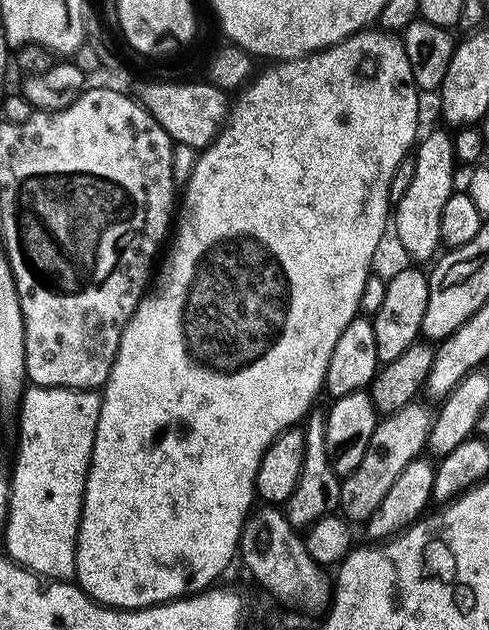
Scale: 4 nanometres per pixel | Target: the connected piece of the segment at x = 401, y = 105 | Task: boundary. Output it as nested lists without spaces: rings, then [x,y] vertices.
[[[382,28],[360,30],[358,34],[351,34],[343,42],[315,54],[279,60],[268,66],[271,67],[260,69],[234,95],[227,121],[219,135],[204,150],[198,151],[193,172],[182,187],[181,205],[173,222],[173,233],[154,275],[153,285],[127,321],[117,348],[117,360],[109,372],[107,385],[101,390],[103,403],[83,493],[74,577],[79,589],[100,606],[142,610],[145,606],[173,602],[218,583],[215,581],[222,576],[223,569],[231,561],[236,561],[243,523],[252,513],[251,501],[257,498],[255,477],[263,453],[280,432],[292,429],[306,419],[319,390],[321,394],[324,389],[329,356],[333,356],[333,348],[337,348],[337,340],[341,340],[345,324],[352,322],[360,313],[361,296],[367,278],[373,274],[371,265],[375,262],[375,253],[383,242],[383,233],[389,230],[387,193],[390,180],[398,164],[412,153],[421,134],[421,91],[413,80],[403,39],[394,33]]]

